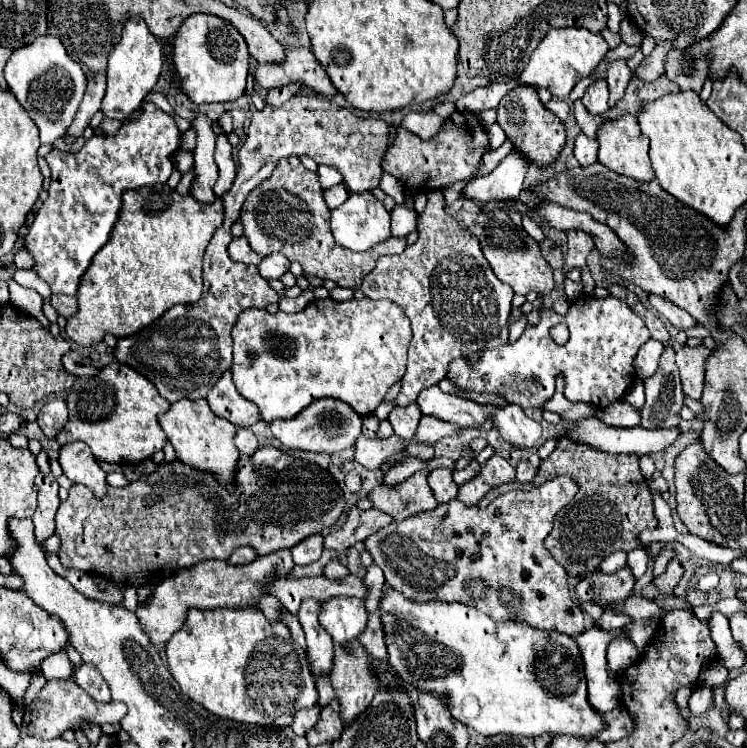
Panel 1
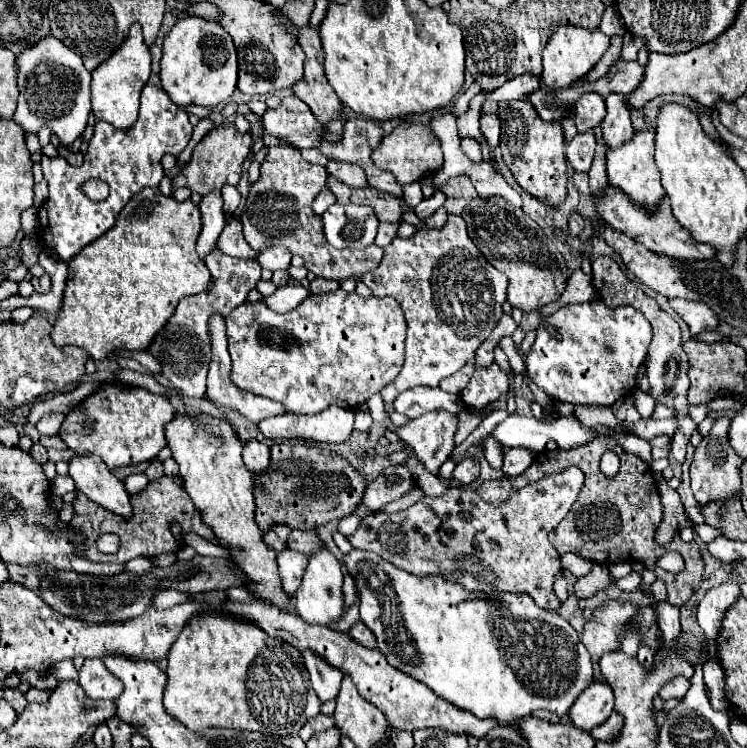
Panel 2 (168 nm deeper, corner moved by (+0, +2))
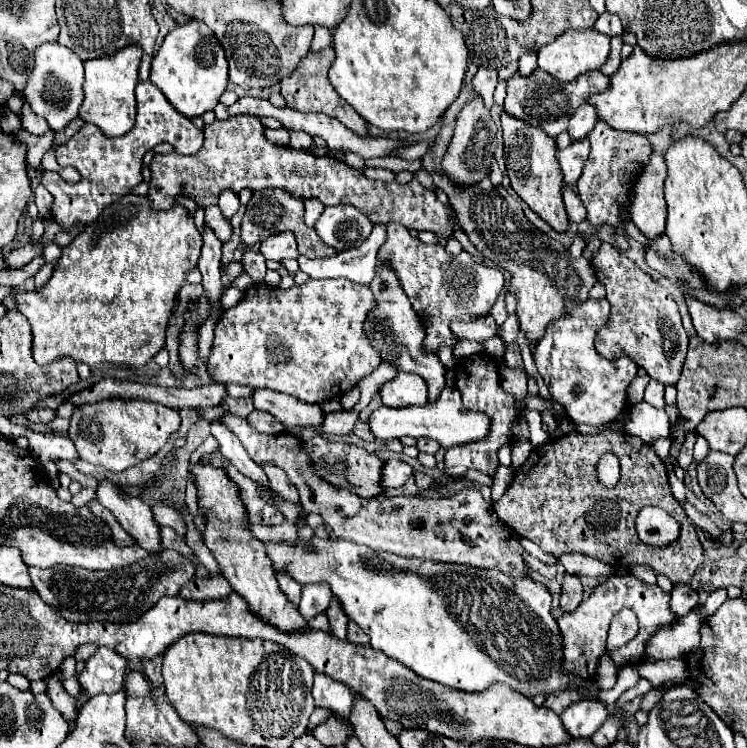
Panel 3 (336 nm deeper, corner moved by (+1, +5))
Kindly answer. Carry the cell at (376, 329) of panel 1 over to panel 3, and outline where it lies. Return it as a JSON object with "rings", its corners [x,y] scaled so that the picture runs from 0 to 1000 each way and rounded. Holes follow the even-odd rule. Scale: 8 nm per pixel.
{"rings":[[[463,372],[412,374],[404,382],[378,388],[345,377],[335,382],[327,398],[305,412],[289,433],[286,457],[276,484],[278,500],[295,513],[332,513],[340,519],[361,519],[388,527],[404,537],[426,540],[431,532],[455,532],[482,505],[495,500],[509,487],[509,473],[495,463],[485,439],[501,398],[493,382],[479,382]]]}

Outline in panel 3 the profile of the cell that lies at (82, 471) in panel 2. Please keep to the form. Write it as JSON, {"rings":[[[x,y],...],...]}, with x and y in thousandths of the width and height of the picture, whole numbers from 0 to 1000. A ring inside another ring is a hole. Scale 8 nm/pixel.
{"rings":[[[147,642],[134,644],[129,666],[139,679],[145,679],[153,687],[158,701],[179,719],[185,730],[190,730],[201,741],[217,738],[214,703],[193,668],[169,660]]]}

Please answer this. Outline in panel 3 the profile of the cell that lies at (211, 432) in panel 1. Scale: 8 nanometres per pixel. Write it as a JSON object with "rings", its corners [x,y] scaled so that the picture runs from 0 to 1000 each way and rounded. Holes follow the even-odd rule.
{"rings":[[[268,618],[260,623],[260,642],[265,655],[265,676],[268,684],[276,690],[276,714],[273,727],[295,754],[295,762],[300,773],[311,781],[311,786],[332,805],[335,818],[348,826],[351,832],[372,840],[380,848],[391,845],[407,845],[412,840],[410,829],[399,818],[396,810],[388,810],[383,805],[383,797],[378,794],[369,767],[364,759],[364,751],[356,741],[356,733],[348,722],[343,722],[335,709],[329,706],[332,690],[327,684],[327,674],[319,663],[319,652],[305,644],[300,628],[292,628],[286,623],[270,623]]]}

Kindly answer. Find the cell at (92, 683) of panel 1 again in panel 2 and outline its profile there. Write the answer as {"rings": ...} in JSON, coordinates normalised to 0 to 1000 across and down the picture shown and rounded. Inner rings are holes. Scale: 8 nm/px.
{"rings":[[[114,881],[106,894],[106,913],[122,934],[149,934],[154,937],[165,924],[165,916],[151,905],[133,881]]]}

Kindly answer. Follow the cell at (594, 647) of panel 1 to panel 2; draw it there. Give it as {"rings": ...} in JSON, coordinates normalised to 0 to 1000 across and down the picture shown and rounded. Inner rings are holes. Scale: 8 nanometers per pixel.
{"rings":[[[794,908],[791,916],[778,926],[778,932],[764,945],[764,964],[780,975],[791,977],[794,972],[805,969],[821,951],[821,921]]]}

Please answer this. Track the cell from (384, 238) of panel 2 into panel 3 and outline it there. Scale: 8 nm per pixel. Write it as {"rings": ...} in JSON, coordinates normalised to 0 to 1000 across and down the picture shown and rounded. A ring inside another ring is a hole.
{"rings":[[[501,302],[498,313],[471,334],[452,337],[442,345],[410,345],[399,342],[399,353],[415,372],[466,372],[477,380],[495,380],[501,372],[503,342],[517,324],[517,302]]]}

